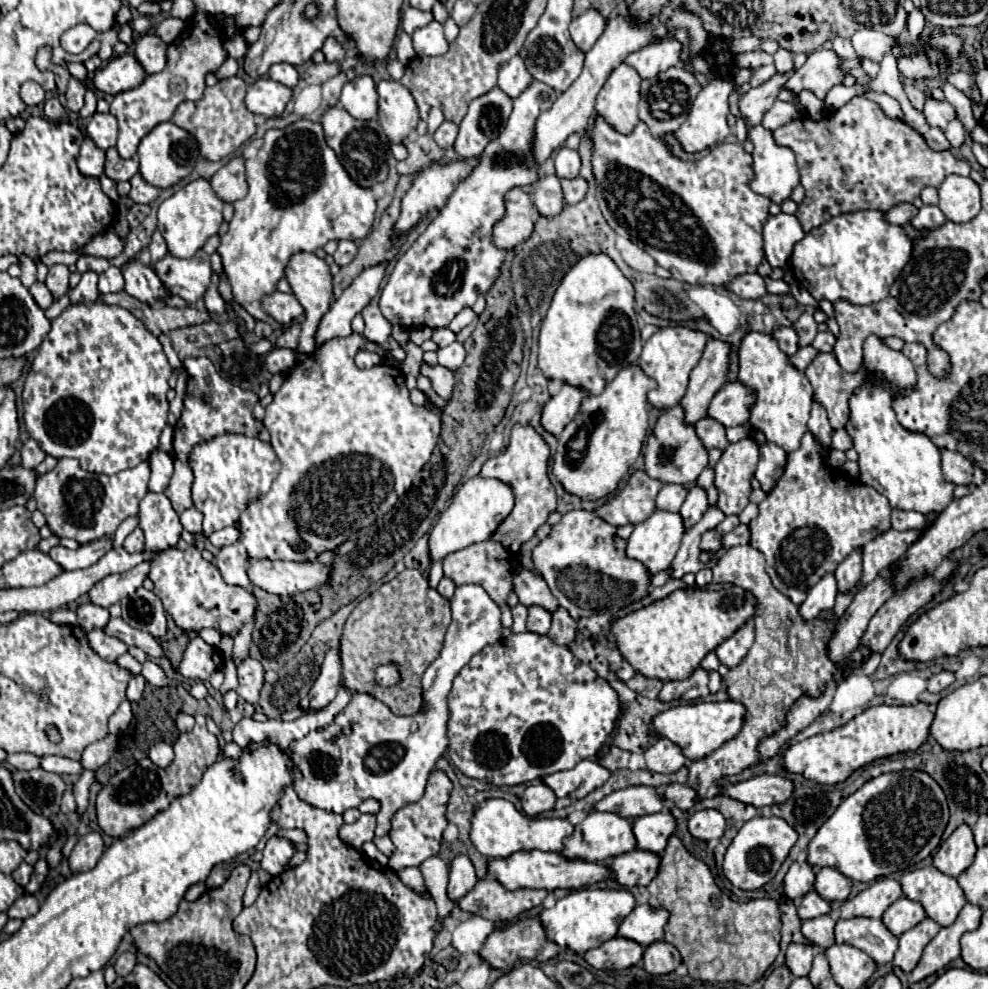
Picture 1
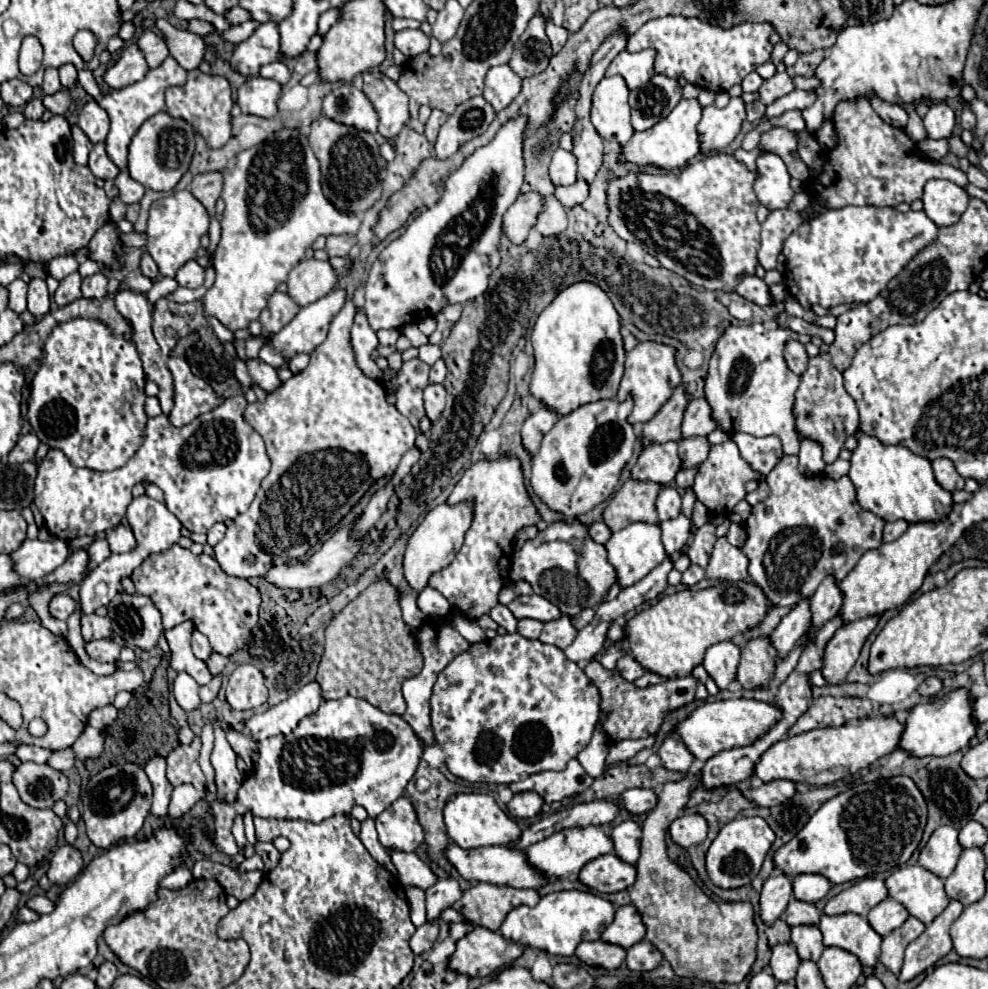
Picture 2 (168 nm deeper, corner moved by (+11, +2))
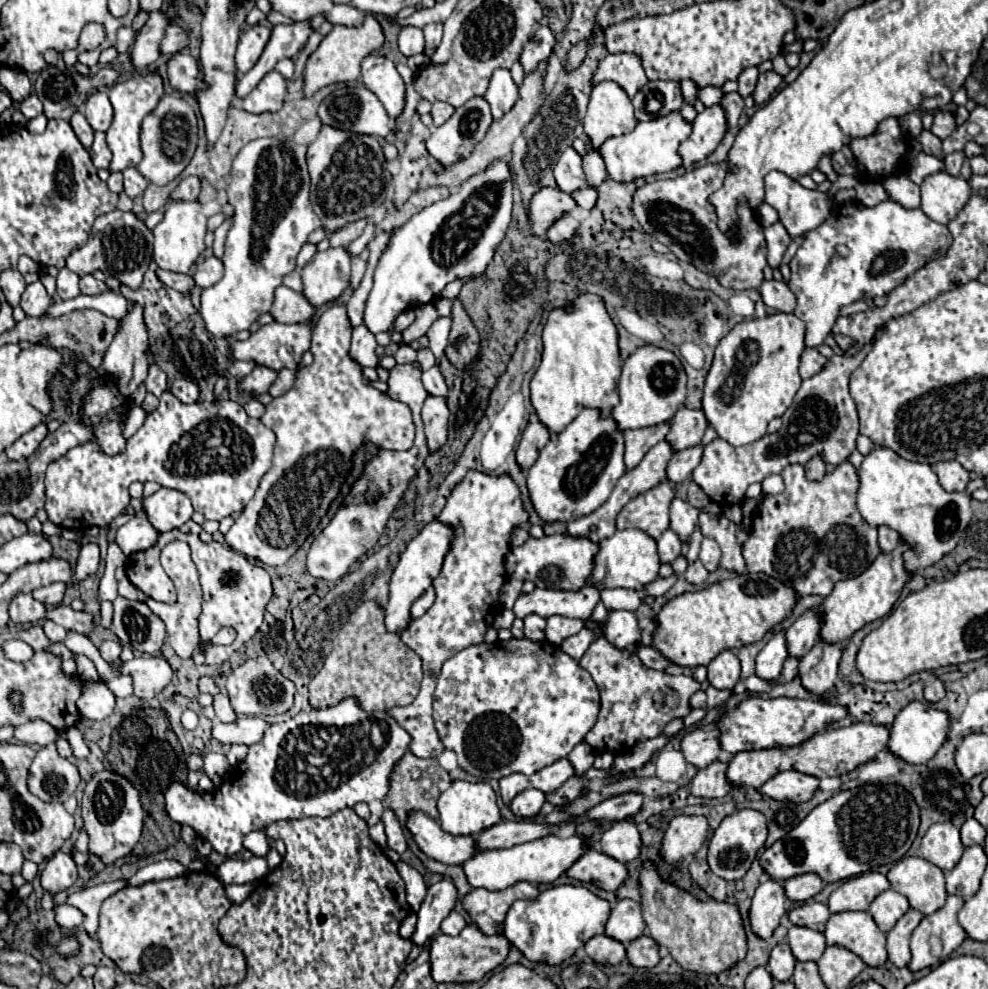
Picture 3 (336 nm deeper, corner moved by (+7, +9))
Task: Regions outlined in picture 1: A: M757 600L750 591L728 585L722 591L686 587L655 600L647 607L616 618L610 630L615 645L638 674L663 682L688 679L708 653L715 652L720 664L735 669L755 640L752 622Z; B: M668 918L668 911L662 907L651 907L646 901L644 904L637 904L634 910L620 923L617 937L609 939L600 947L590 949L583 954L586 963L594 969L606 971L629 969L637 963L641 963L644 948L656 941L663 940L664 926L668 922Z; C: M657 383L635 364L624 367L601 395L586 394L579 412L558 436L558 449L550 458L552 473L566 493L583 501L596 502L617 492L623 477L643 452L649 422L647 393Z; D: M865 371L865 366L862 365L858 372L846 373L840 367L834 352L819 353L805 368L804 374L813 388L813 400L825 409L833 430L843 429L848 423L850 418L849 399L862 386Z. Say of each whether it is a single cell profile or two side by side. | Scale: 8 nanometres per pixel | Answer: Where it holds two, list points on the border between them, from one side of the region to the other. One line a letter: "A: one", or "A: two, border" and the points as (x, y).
A: two, border (751, 621), (747, 621), (740, 626), (715, 651)
B: two, border (617, 936), (631, 938), (643, 948)
C: one
D: one

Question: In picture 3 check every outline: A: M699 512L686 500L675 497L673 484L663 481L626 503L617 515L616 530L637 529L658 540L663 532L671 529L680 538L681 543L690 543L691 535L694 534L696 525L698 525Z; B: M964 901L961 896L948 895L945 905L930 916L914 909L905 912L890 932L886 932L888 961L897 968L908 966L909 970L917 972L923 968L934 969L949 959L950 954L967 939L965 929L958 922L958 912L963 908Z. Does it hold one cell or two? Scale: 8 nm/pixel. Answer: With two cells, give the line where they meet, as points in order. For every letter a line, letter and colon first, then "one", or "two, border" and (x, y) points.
A: two, border (674, 496), (669, 507), (670, 528)
B: two, border (924, 916), (910, 935), (909, 950), (911, 956), (908, 965)

